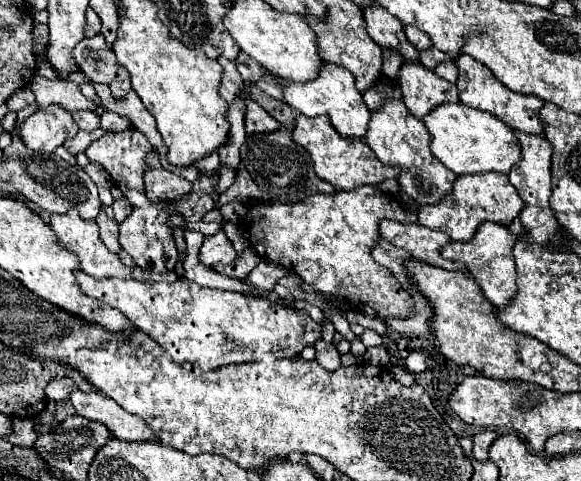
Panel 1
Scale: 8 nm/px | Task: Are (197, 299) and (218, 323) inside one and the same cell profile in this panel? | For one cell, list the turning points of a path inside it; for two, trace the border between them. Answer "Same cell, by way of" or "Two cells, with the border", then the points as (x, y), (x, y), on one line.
Same cell, by way of (207, 312)

